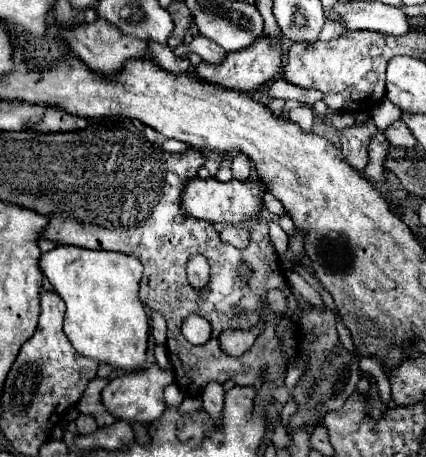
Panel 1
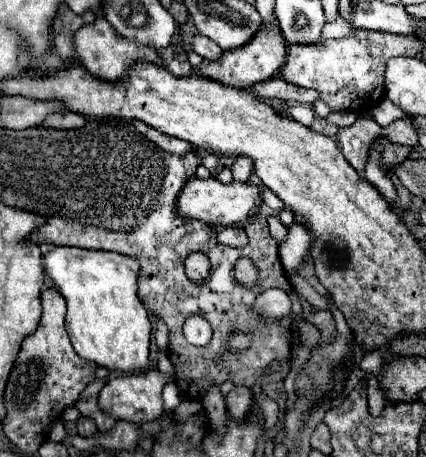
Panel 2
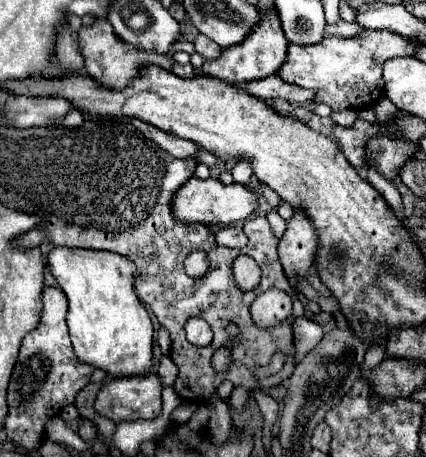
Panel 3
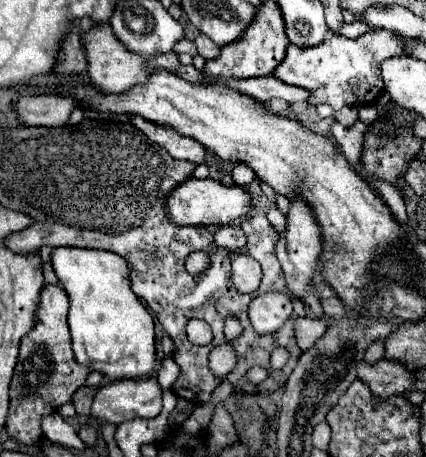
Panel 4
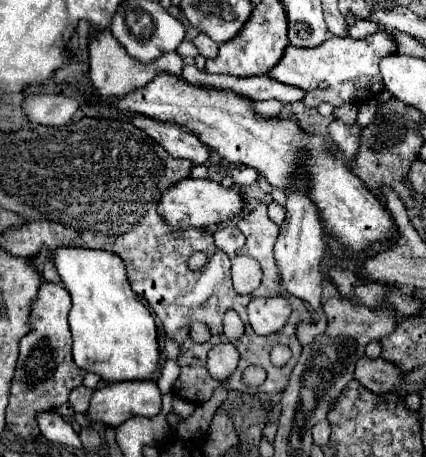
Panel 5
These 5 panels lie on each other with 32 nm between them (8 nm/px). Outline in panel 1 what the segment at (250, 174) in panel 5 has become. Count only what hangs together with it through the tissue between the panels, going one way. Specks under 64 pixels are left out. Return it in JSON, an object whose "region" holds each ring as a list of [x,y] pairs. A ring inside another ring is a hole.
{"region":[[[238,154],[238,156],[234,156],[234,160],[232,160],[232,176],[236,178],[236,180],[248,180],[248,176],[250,176],[250,160],[248,160],[248,156],[244,156],[244,154]]]}

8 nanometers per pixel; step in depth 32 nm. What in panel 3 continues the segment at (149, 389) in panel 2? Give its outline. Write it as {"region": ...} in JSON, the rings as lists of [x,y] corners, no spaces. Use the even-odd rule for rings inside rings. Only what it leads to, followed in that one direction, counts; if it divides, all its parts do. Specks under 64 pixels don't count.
{"region":[[[156,374],[114,378],[102,386],[94,410],[112,420],[152,420],[162,410],[162,384]]]}

